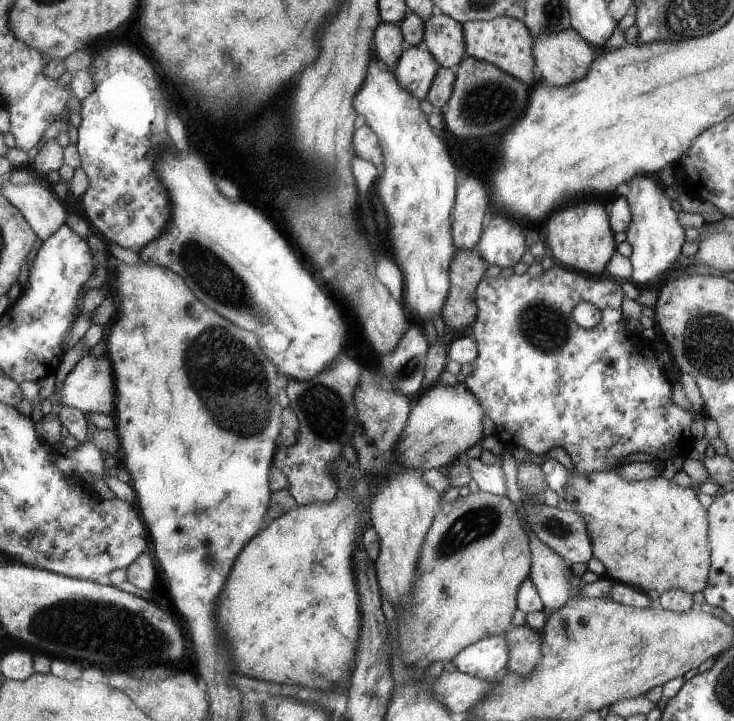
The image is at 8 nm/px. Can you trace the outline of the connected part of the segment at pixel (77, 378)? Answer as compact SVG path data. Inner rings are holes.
M88 353L66 375L63 383L62 387L58 389L58 399L63 406L76 407L83 413L100 412L100 414L106 414L106 416L114 418L116 391L113 366L108 356L97 357Z

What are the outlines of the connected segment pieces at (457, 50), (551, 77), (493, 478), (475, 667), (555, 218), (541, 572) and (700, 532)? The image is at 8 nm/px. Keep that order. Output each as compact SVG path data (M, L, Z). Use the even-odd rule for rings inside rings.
M442 13L433 14L425 21L423 44L441 67L456 68L466 57L463 25Z
M572 27L557 33L543 33L535 40L535 73L539 82L555 87L565 87L570 83L582 80L595 60L595 53L590 44Z
M464 457L462 464L468 467L470 476L478 484L480 491L506 498L506 478L502 465L487 465L479 459Z
M505 636L483 638L451 661L456 671L492 681L507 666L510 650Z
M586 199L577 203L570 202L562 209L556 209L546 222L546 246L550 248L550 256L554 257L560 265L568 266L573 271L580 271L592 276L605 275L605 266L614 254L614 238L610 230L610 216L606 216L606 208L600 199Z
M531 536L530 577L542 602L546 614L558 610L573 594L570 565L547 544Z
M596 471L588 474L576 473L568 479L568 490L565 501L568 506L576 511L585 520L586 528L592 543L593 557L600 560L605 568L605 576L616 583L624 583L633 586L635 589L647 593L649 590L656 590L661 595L670 589L682 589L694 594L703 591L708 582L709 568L711 567L711 548L708 546L708 520L706 520L706 508L700 504L698 496L692 487L680 488L680 485L660 476L656 479L643 481L628 481L617 471Z

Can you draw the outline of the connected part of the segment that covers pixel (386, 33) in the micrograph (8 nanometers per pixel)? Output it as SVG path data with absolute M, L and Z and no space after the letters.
M383 22L375 32L375 53L393 70L404 52L404 37L399 25Z

